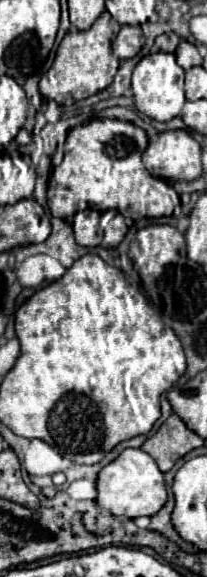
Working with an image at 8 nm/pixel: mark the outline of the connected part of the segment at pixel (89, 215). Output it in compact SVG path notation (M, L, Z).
M86 210L86 212L78 212L74 216L72 226L74 226L74 236L76 236L80 246L94 248L94 246L100 244L98 220L100 220L100 212L98 210Z

